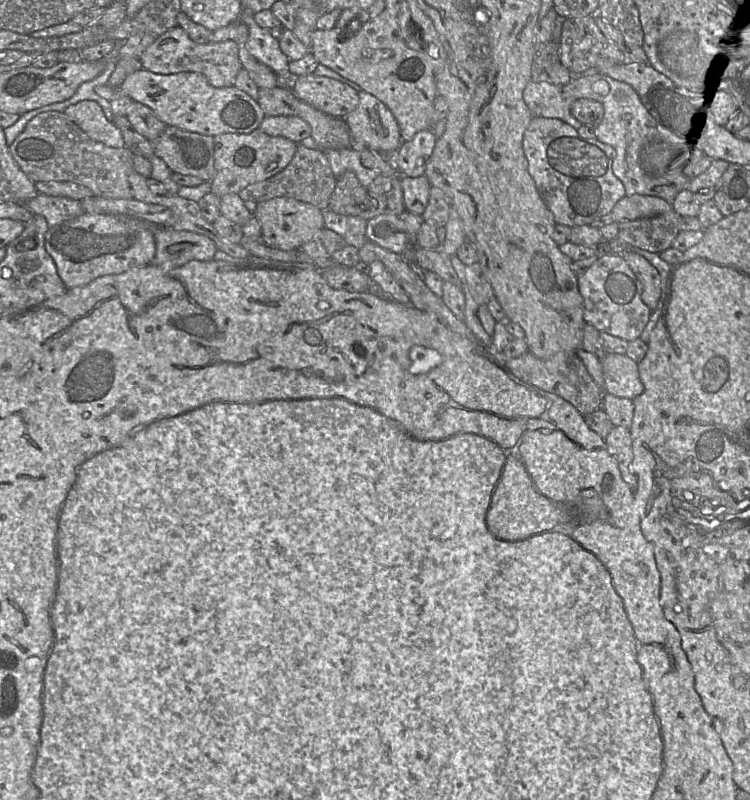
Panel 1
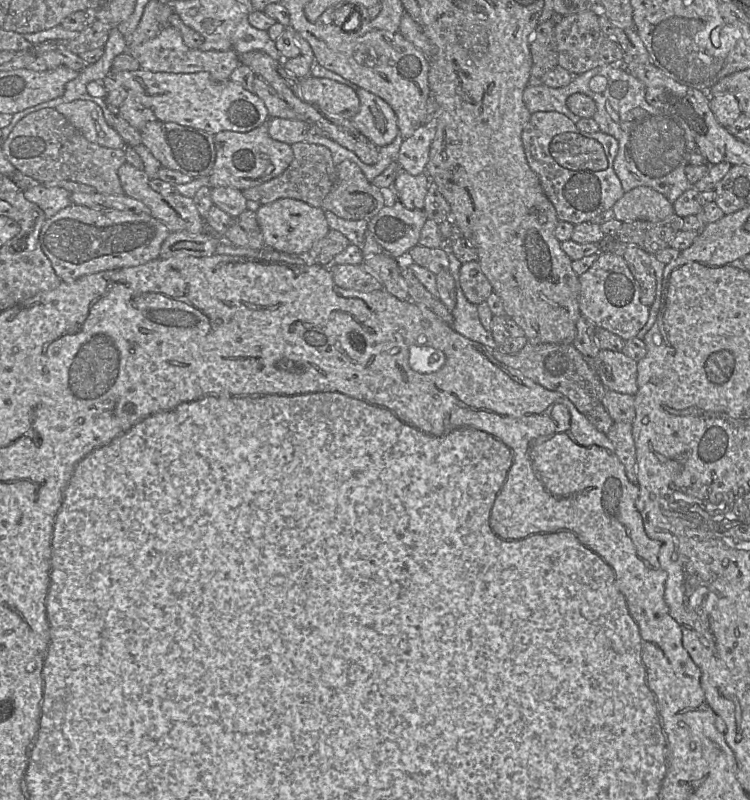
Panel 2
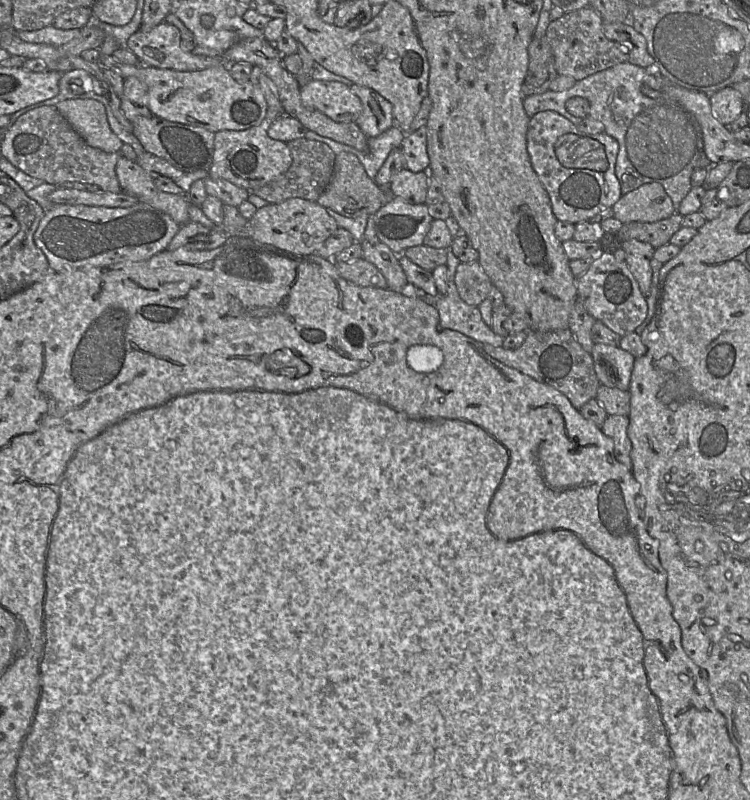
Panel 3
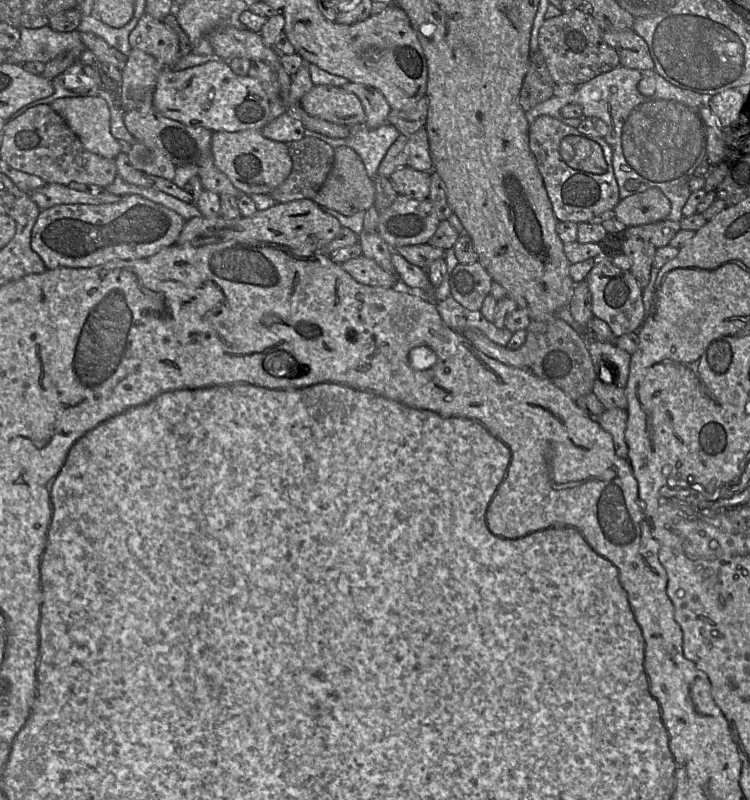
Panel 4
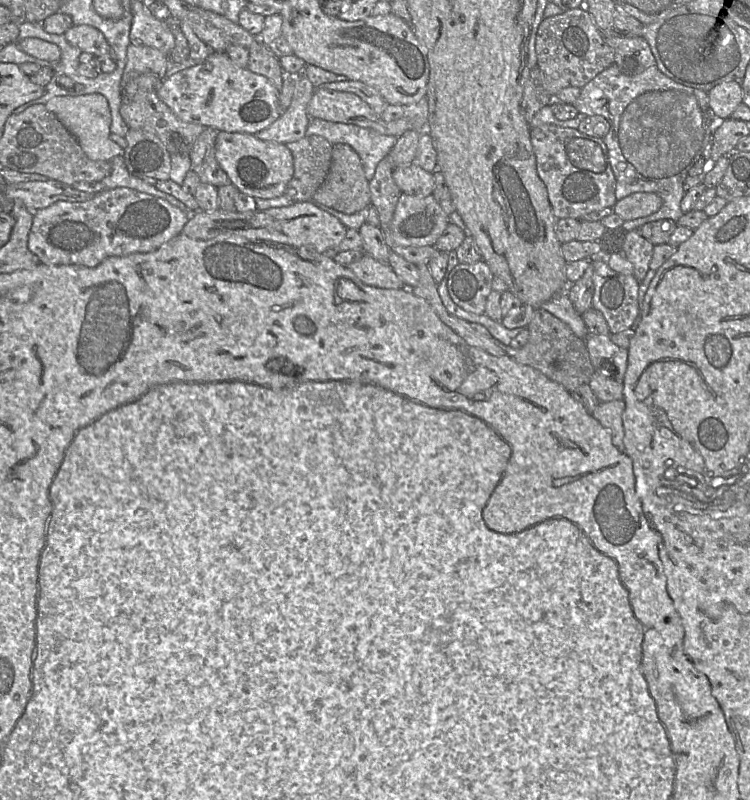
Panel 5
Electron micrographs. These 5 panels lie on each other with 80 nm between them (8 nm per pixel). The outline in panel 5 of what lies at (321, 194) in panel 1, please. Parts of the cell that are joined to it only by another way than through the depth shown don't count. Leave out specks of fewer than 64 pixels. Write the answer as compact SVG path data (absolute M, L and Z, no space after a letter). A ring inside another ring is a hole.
M305 135L285 145L293 156L294 173L283 195L292 203L312 201L330 170L333 145L319 135Z

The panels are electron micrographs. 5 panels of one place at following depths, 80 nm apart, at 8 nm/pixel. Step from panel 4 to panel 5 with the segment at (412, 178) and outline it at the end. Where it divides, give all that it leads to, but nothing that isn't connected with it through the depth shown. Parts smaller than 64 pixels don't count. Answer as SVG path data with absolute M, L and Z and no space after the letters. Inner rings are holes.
M411 163L406 166L396 167L393 179L402 193L414 196L429 196L434 191L434 175Z

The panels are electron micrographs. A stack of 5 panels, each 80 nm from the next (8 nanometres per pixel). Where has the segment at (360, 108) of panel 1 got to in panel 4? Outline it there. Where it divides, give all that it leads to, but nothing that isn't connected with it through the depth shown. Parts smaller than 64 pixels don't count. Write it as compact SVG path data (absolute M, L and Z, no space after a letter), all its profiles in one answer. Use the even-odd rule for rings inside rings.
M353 82L343 85L341 88L359 98L366 115L366 127L375 129L388 123L387 118L392 109L377 89Z

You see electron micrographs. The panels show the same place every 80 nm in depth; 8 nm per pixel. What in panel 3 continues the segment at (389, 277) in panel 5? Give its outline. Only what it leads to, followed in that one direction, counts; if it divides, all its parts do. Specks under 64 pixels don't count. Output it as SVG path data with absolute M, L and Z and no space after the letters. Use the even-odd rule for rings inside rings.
M364 258L349 262L337 262L335 265L342 278L357 286L388 289L383 274Z

